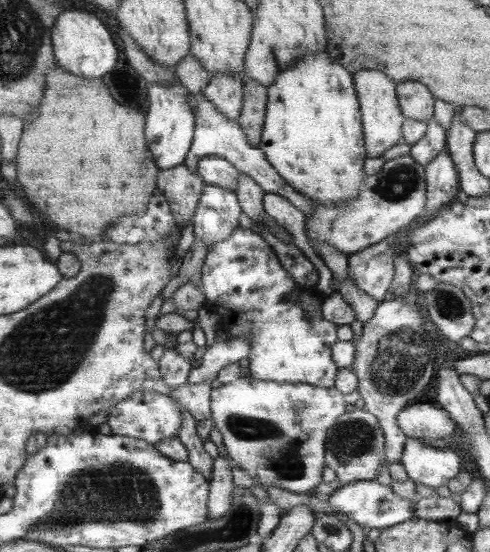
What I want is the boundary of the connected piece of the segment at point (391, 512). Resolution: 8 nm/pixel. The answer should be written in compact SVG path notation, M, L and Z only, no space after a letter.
M376 480L353 481L329 494L330 510L348 517L362 528L376 528L382 530L393 527L398 523L405 523L414 516L414 505L404 501L392 492L390 486L381 486Z

